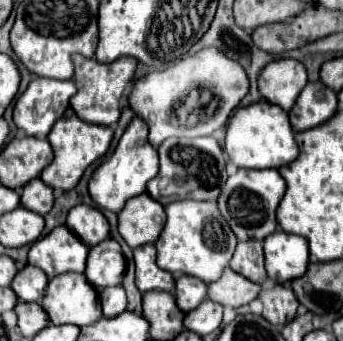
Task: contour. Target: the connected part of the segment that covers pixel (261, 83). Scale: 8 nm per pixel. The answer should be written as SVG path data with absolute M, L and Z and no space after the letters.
M282 58L264 66L258 76L258 90L266 102L288 112L306 82L308 76L304 64L294 58Z

